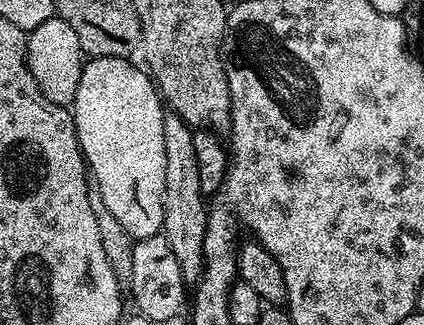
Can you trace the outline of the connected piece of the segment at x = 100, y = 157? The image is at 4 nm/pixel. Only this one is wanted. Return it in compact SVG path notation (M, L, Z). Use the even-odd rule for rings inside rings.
M124 56L92 57L79 78L79 90L73 99L71 111L81 153L85 155L92 179L99 186L99 194L103 194L103 202L107 202L107 210L115 214L119 226L123 226L123 230L127 230L134 241L139 241L156 236L163 229L163 177L167 174L163 118L167 112L153 77L144 67L136 68L133 62Z

